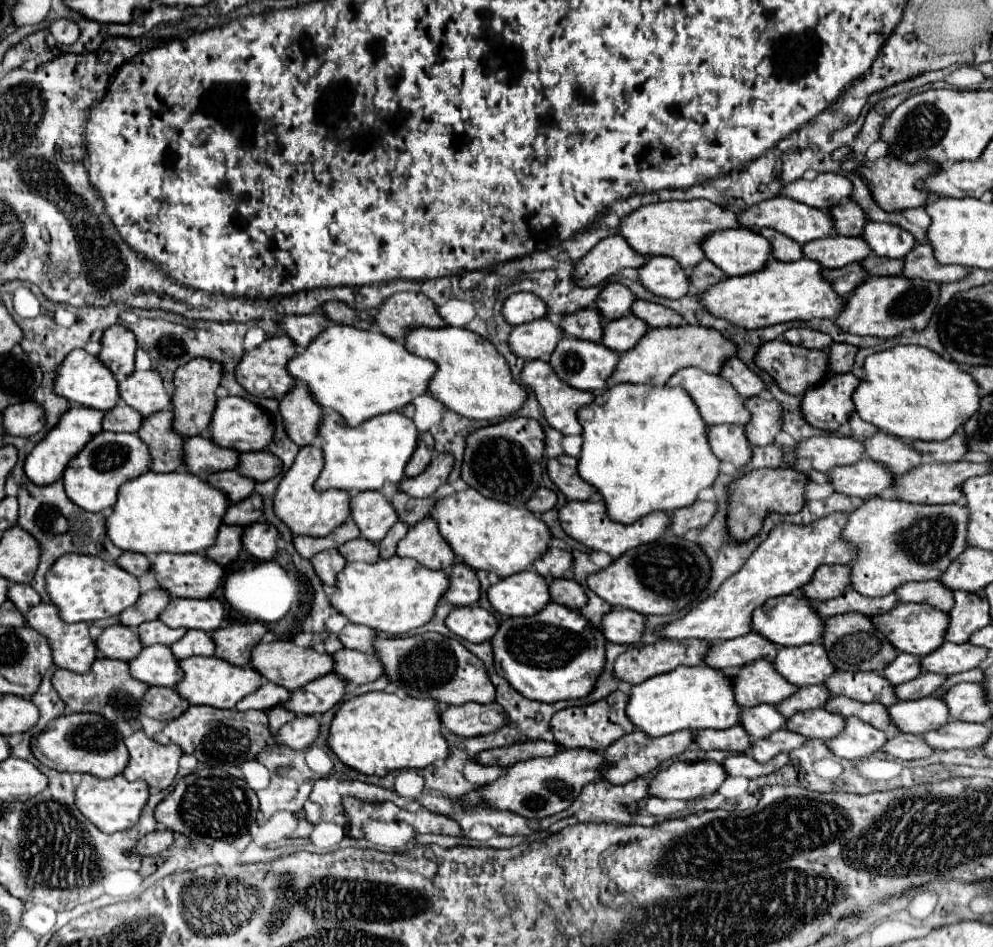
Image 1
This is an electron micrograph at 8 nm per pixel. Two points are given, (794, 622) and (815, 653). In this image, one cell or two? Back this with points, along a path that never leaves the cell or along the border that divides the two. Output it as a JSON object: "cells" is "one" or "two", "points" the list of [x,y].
{"cells":"two","points":[[779,647],[800,647],[806,644],[818,643],[819,641],[821,641]]}

